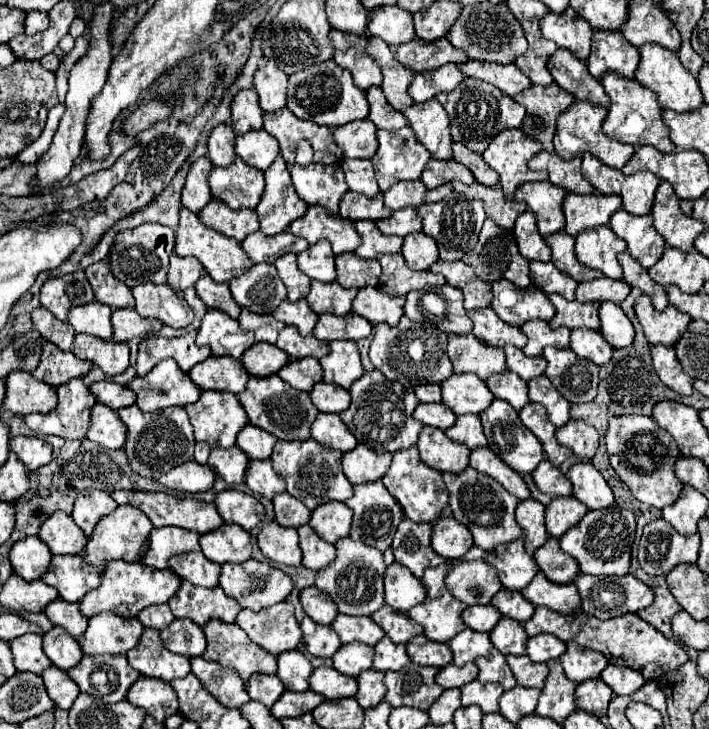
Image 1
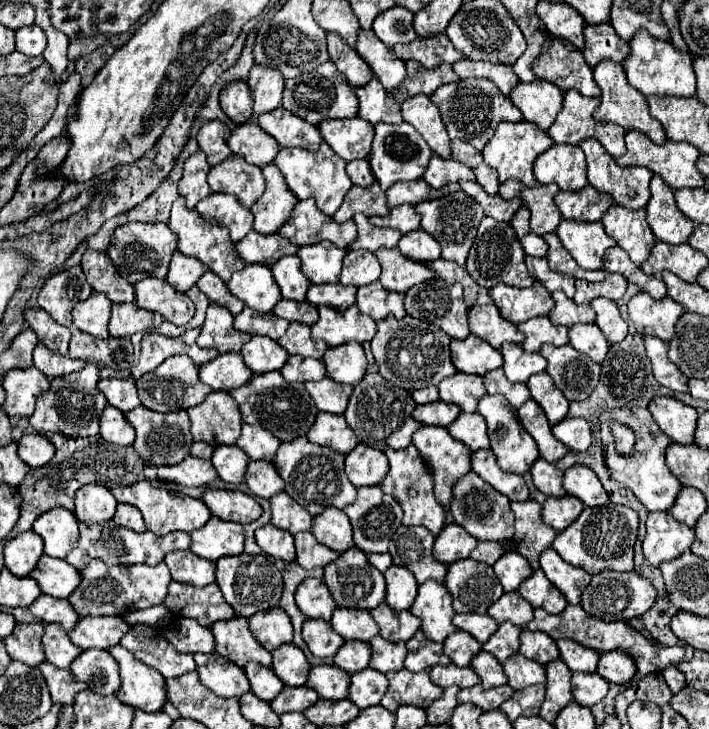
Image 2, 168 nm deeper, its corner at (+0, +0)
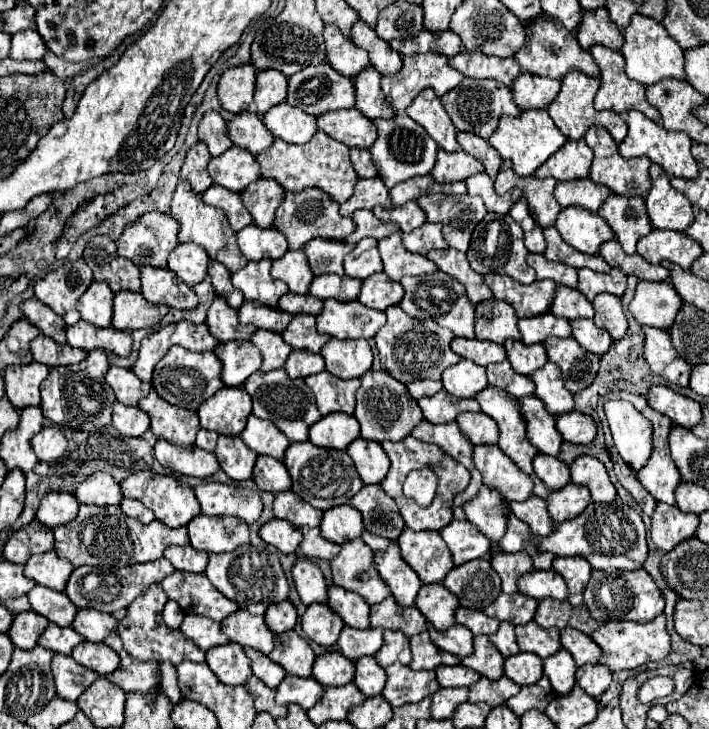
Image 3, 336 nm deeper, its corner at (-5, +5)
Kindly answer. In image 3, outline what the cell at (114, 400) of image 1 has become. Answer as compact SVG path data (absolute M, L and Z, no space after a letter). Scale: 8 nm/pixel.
M110 366L106 374L106 382L112 386L118 402L126 406L138 406L138 400L144 398L150 392L150 384L136 378L136 374L128 368Z

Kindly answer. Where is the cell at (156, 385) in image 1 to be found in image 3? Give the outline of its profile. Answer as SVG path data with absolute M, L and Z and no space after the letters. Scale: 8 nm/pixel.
M172 346L172 350L168 350L168 354L156 366L152 376L152 386L156 388L158 396L164 398L166 402L188 410L198 410L198 406L204 400L208 400L220 388L224 388L220 372L222 372L222 362L216 358L214 352L190 352L186 348Z

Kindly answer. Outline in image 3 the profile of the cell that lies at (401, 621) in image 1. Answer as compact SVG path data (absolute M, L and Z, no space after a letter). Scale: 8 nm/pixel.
M392 596L370 608L370 624L372 628L390 628L402 630L406 636L416 636L426 630L426 618L416 610L416 606L396 606Z

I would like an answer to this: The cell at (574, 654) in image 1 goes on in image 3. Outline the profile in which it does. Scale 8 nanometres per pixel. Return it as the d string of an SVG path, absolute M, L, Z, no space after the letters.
M568 628L568 630L562 630L560 632L560 640L562 640L562 648L566 648L572 654L572 658L574 658L574 662L578 666L596 664L598 662L600 648L584 632L574 630L574 628Z

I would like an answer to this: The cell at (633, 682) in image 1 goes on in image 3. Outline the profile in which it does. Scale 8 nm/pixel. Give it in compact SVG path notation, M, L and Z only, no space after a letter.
M660 614L652 622L606 622L602 624L596 634L592 634L594 642L602 648L600 664L606 664L612 672L620 670L634 670L646 662L660 662L670 654L670 634L666 630L666 618Z

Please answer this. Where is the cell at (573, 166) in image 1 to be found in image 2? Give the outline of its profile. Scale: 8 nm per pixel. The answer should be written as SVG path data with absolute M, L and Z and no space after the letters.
M553 145L535 161L539 183L557 183L563 191L583 189L587 185L585 155L575 145Z

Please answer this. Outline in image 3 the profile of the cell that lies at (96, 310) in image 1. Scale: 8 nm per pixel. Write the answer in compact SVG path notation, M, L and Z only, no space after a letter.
M92 282L78 300L78 312L86 322L108 328L112 318L112 298L114 294L104 282Z

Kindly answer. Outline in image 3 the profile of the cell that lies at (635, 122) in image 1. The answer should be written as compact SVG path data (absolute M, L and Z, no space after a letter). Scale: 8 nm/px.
M596 44L590 46L590 54L600 66L600 88L594 98L596 110L612 110L616 114L638 110L654 122L662 120L660 112L646 100L644 86L626 76L624 58L618 50Z

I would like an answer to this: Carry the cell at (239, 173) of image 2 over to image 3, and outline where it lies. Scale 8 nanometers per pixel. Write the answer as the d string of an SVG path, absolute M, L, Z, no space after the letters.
M230 146L222 156L208 164L212 180L232 192L242 192L250 182L260 178L260 166L254 156L238 146Z

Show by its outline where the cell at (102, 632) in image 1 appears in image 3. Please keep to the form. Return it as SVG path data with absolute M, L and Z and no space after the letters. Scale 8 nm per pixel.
M78 610L72 628L82 634L88 642L102 642L116 628L116 620L104 612Z

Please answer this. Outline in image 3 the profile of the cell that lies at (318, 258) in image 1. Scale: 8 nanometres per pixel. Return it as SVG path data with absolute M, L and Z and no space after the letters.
M314 238L312 242L308 242L304 246L310 268L316 276L320 276L320 274L344 274L342 262L350 250L354 250L354 244L332 242L332 240L324 240L324 238Z

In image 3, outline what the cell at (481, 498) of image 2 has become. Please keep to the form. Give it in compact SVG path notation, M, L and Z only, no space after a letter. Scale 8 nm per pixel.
M482 486L480 492L464 504L464 512L466 520L476 524L476 528L480 528L492 544L496 544L504 536L510 510L508 502L504 502L504 498L496 490Z

